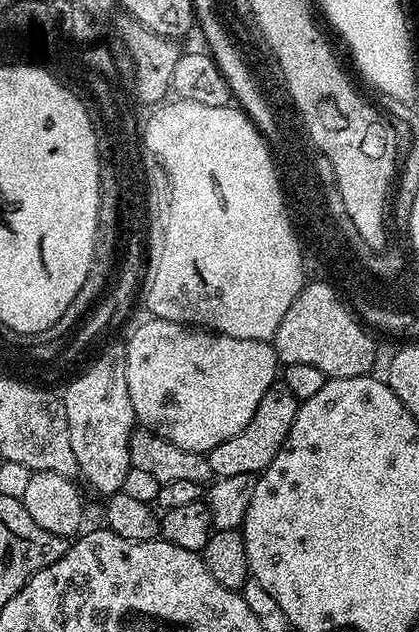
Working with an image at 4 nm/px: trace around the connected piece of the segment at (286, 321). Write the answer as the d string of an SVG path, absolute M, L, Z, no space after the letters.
M311 280L304 283L297 298L293 298L293 306L285 310L285 318L281 318L281 326L277 326L273 343L280 365L317 366L317 370L321 370L329 378L340 380L365 376L372 371L371 367L375 364L375 340L370 334L372 335L361 323L359 316L349 307L348 301L337 291L335 284Z

